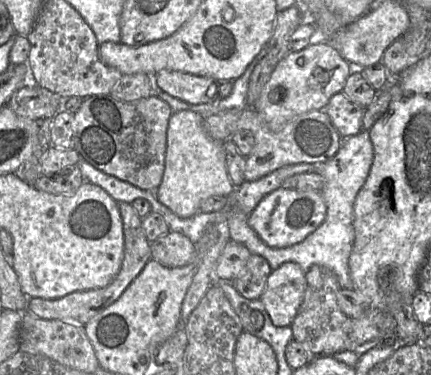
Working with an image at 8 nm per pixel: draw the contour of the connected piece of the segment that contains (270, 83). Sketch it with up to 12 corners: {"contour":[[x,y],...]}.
{"contour":[[316,39],[278,62],[253,108],[278,132],[324,111],[353,66]]}

